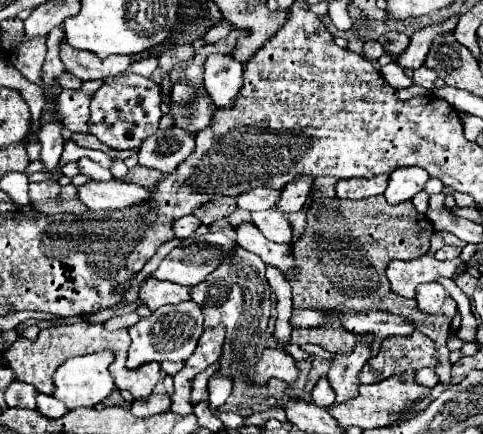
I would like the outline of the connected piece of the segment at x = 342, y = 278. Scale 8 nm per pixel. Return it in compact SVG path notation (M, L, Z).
M378 174L374 178L340 180L336 184L338 198L320 198L308 206L308 228L302 240L298 240L298 244L292 244L294 260L300 268L296 280L290 280L292 302L294 308L382 308L388 312L398 312L418 324L424 324L426 328L422 330L434 340L440 352L436 366L440 382L448 382L450 350L446 348L446 334L450 320L446 316L424 314L418 308L416 300L406 300L394 294L386 278L386 266L394 258L414 260L428 252L434 226L424 214L414 208L410 200L396 206L386 204L384 196L378 196L386 190L386 180L388 174Z

